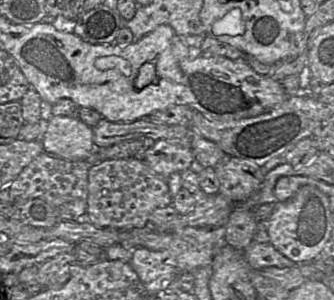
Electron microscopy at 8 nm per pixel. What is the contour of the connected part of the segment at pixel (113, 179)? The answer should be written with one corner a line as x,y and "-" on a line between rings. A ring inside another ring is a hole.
108,159
90,165
87,208
83,219
96,226
108,226
118,230
143,228
155,209
166,207
172,202
168,177
156,174
138,159

